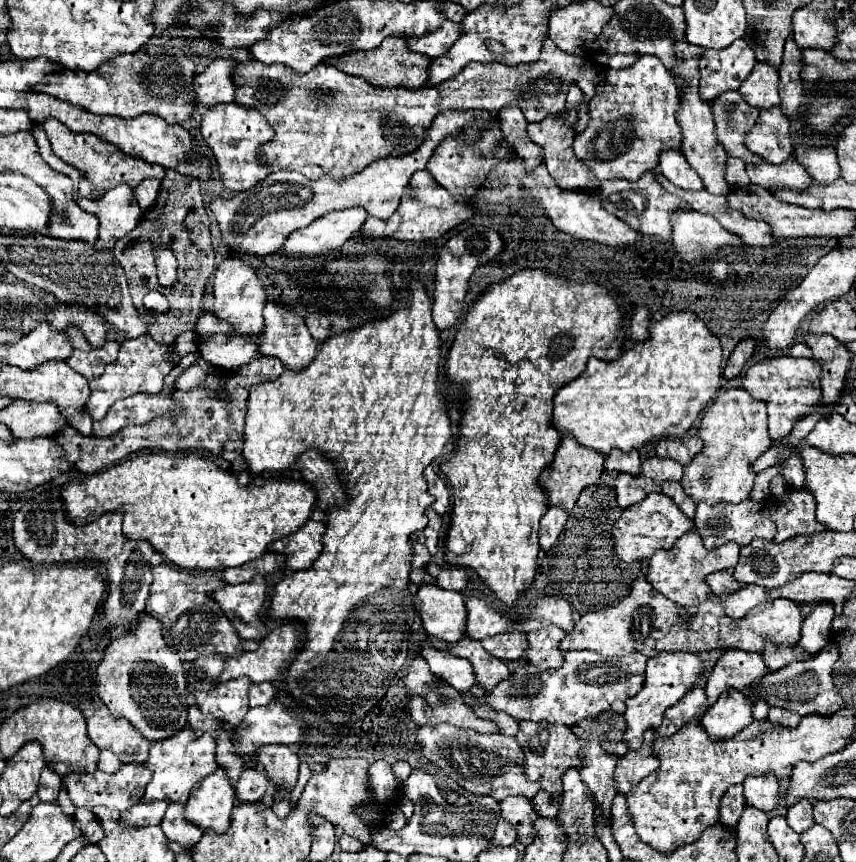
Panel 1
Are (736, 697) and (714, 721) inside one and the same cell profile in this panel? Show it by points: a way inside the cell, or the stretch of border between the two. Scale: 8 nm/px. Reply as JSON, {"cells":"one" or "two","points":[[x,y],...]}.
{"cells":"one","points":[[737,717]]}

